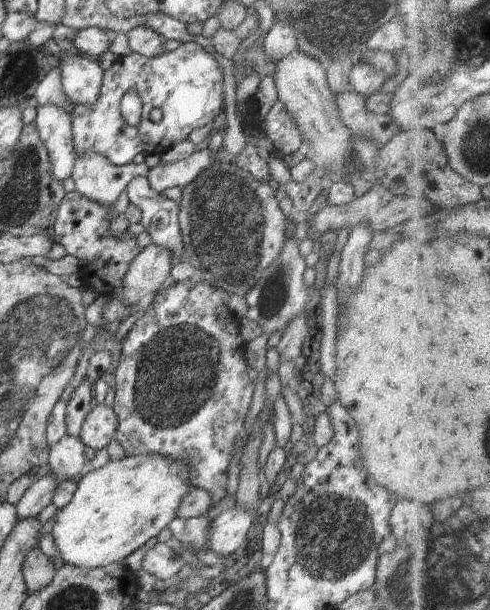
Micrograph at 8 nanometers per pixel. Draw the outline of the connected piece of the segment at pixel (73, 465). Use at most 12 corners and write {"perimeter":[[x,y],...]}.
{"perimeter":[[66,434],[49,445],[52,475],[77,480],[88,472],[83,441]]}

